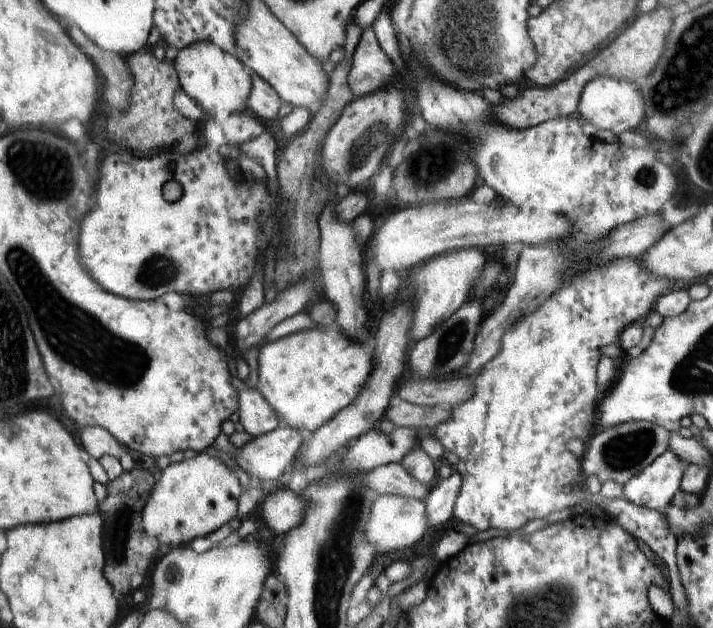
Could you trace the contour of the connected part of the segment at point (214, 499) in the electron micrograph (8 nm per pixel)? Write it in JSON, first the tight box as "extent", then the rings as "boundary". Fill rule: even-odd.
{"extent":[142,451,243,547],"boundary":[[[206,451],[198,453],[198,456],[190,460],[184,459],[182,462],[170,464],[162,470],[162,476],[158,479],[155,480],[154,488],[144,504],[142,528],[148,536],[156,538],[162,544],[168,542],[170,546],[184,547],[200,536],[209,537],[237,517],[238,500],[243,492],[239,480],[222,460],[210,456]]]}

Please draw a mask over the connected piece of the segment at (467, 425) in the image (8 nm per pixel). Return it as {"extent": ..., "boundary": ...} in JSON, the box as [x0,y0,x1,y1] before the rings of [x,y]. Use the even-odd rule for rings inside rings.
{"extent":[431,256,686,531],"boundary":[[[640,256],[640,262],[628,262],[624,264],[622,260],[618,264],[612,264],[608,268],[602,270],[602,274],[588,274],[588,276],[580,276],[578,280],[574,280],[570,286],[564,286],[556,296],[548,298],[534,314],[526,316],[522,322],[518,322],[510,334],[508,334],[508,344],[500,350],[500,354],[490,360],[484,368],[482,368],[482,374],[478,374],[474,380],[476,380],[476,386],[478,386],[478,394],[474,396],[474,400],[454,408],[454,416],[452,420],[448,420],[446,424],[440,424],[436,430],[432,430],[431,433],[436,432],[436,440],[444,444],[444,448],[448,452],[456,452],[458,454],[458,466],[454,467],[454,472],[458,470],[460,476],[462,476],[462,490],[458,494],[458,499],[455,503],[453,511],[453,518],[462,522],[462,524],[470,524],[474,526],[478,531],[485,531],[489,528],[499,528],[500,530],[508,531],[520,531],[524,524],[531,522],[535,519],[546,519],[552,512],[558,512],[558,510],[564,510],[564,508],[578,508],[581,496],[578,494],[564,494],[564,486],[570,486],[581,471],[582,462],[572,452],[566,448],[566,442],[572,440],[572,438],[578,438],[585,443],[592,437],[589,432],[596,429],[596,410],[600,406],[602,395],[598,391],[597,382],[597,370],[600,362],[600,346],[608,346],[611,344],[618,344],[620,342],[620,334],[624,331],[624,328],[628,328],[630,324],[638,322],[638,320],[646,320],[646,317],[650,312],[654,311],[654,304],[656,300],[660,300],[660,296],[668,293],[668,288],[672,290],[680,291],[686,284],[684,282],[672,282],[668,278],[662,278],[662,276],[654,276],[652,272],[648,272],[644,268],[644,262],[642,262],[642,256]]]}

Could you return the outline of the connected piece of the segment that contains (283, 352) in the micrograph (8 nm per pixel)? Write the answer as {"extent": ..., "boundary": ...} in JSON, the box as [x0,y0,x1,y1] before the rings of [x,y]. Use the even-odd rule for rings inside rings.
{"extent":[258,330,372,432],"boundary":[[[302,330],[265,343],[258,356],[258,387],[281,423],[316,432],[358,396],[372,368],[372,354],[364,346],[350,342],[348,336],[326,330]]]}

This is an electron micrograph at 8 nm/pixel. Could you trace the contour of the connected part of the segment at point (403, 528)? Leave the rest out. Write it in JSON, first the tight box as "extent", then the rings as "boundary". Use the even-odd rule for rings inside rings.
{"extent":[364,494,429,553],"boundary":[[[382,494],[372,502],[366,522],[364,540],[372,544],[378,553],[404,550],[417,544],[429,529],[428,514],[424,501],[401,495]]]}

